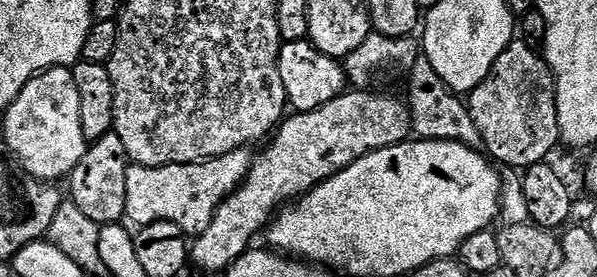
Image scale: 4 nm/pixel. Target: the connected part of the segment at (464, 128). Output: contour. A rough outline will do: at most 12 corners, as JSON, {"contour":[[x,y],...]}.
{"contour":[[427,56],[409,75],[412,132],[427,141],[482,141],[470,106]]}

